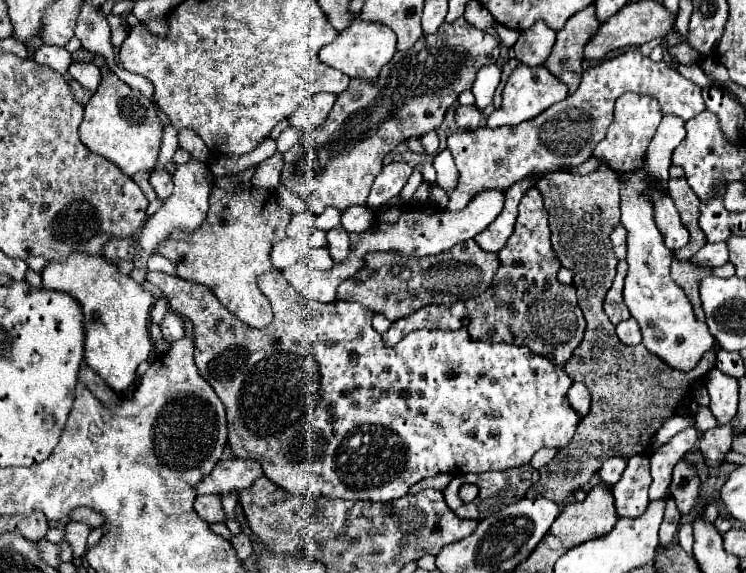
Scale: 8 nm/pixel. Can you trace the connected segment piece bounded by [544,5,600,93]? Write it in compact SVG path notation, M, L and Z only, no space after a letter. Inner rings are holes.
M590 5L578 11L578 15L570 17L566 27L556 33L558 35L556 43L544 67L550 73L554 73L562 83L566 83L570 93L576 91L582 71L584 71L582 69L582 47L598 27L600 27L600 21L596 17L596 7Z

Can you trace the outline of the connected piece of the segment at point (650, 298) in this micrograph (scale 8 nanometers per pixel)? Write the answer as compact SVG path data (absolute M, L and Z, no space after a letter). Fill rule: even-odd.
M664 117L662 123L658 125L656 135L652 137L648 149L646 149L646 159L642 161L640 169L628 171L626 175L620 175L620 209L622 209L622 225L628 231L628 275L624 281L624 303L630 309L630 315L638 321L640 331L642 331L642 343L654 353L658 355L662 361L666 361L670 367L682 369L682 371L690 371L702 357L704 351L708 351L714 345L714 337L710 335L706 323L698 323L692 305L686 297L686 293L680 289L680 285L670 277L670 263L674 253L670 249L666 249L666 245L662 243L662 233L658 231L656 223L654 223L654 189L656 193L668 193L668 169L670 169L670 157L672 151L680 145L680 141L684 139L686 131L684 131L684 121L678 117Z

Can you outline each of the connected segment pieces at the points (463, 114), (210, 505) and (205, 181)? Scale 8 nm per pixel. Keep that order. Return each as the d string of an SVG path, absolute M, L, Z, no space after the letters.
M468 105L468 107L458 107L456 109L456 125L462 131L476 131L482 123L482 111L476 105Z
M216 495L196 497L194 509L206 523L226 523L226 513L222 511L222 501Z
M190 159L188 163L178 165L174 171L174 193L164 201L164 205L160 207L160 211L156 215L148 217L148 221L140 233L140 247L148 253L154 253L156 245L160 241L164 241L174 229L188 233L188 231L194 231L196 227L200 227L208 213L208 195L210 195L212 183L214 183L214 175L210 173L210 167L206 163Z

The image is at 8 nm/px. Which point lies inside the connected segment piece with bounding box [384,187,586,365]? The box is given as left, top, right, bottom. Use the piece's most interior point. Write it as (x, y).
(515, 309)

